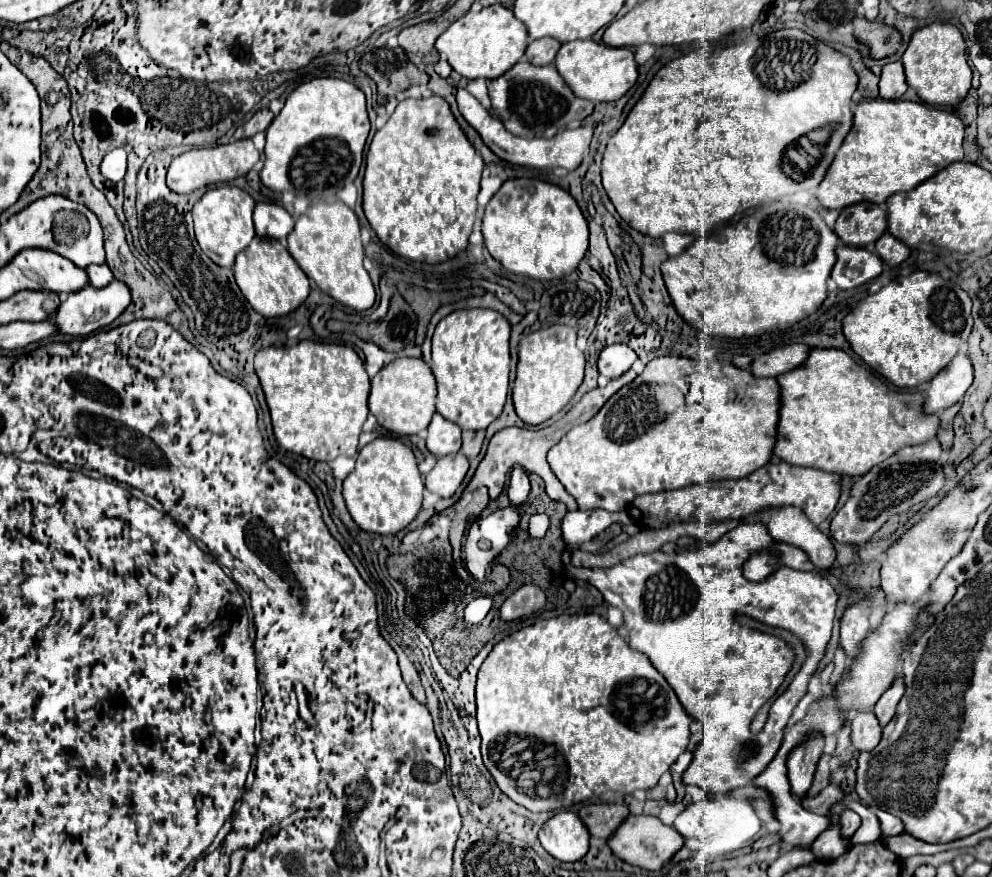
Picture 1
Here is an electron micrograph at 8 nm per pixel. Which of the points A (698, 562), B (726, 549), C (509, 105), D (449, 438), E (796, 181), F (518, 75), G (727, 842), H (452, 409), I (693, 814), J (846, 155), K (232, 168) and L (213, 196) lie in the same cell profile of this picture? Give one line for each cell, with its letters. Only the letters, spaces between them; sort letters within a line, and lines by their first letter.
A B
C F
D
E
G I
H
J
K
L

